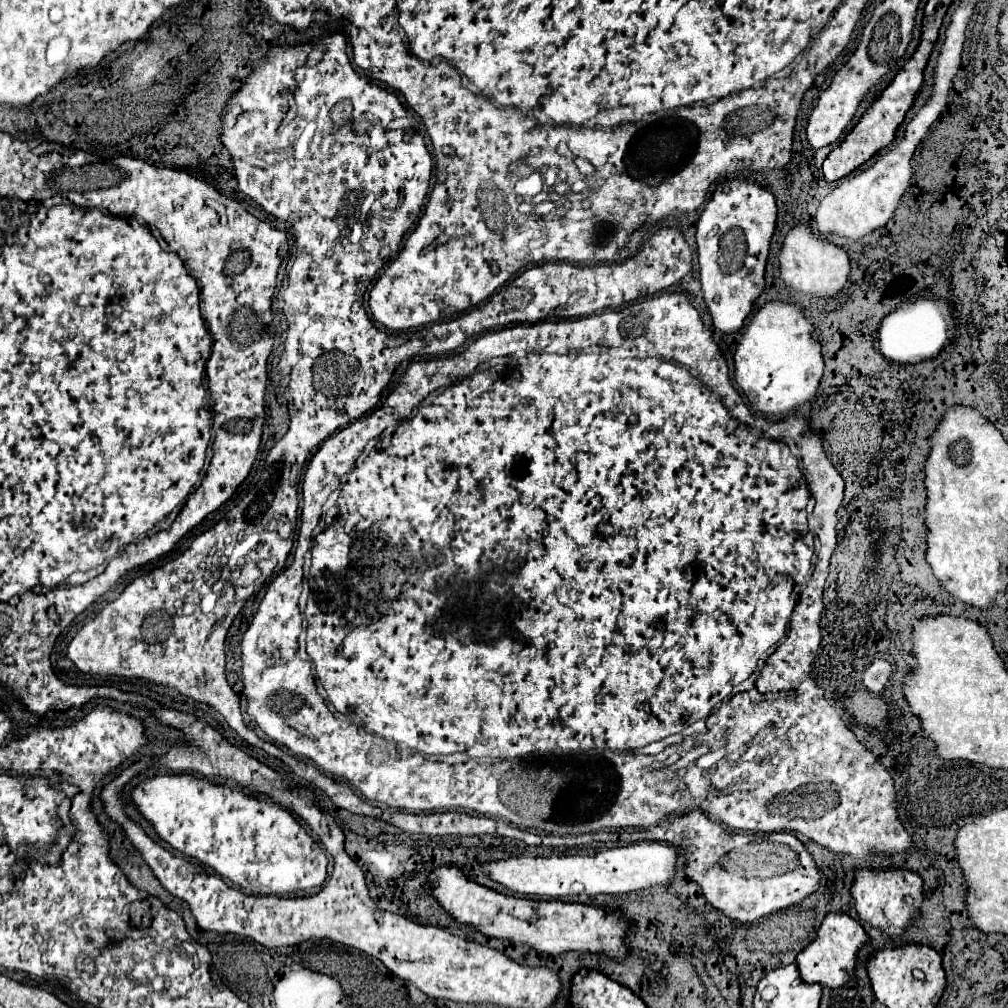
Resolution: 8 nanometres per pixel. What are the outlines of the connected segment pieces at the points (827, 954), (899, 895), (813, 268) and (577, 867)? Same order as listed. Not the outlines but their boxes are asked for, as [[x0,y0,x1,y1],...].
[[796,912,868,988],[850,868,922,936],[778,222,850,298],[482,842,676,896]]

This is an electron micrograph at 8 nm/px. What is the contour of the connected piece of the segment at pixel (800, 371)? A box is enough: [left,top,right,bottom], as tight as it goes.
[734,300,824,416]

